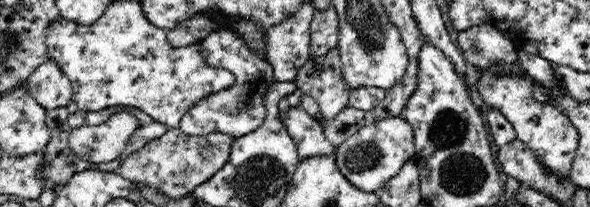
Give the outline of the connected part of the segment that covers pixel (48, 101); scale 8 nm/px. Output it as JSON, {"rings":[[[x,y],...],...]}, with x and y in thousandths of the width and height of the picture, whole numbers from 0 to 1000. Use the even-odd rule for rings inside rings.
{"rings":[[[83,280],[66,314],[44,382],[47,444],[80,531],[108,517],[119,498],[124,459],[122,406],[115,367],[98,329],[98,309]]]}

